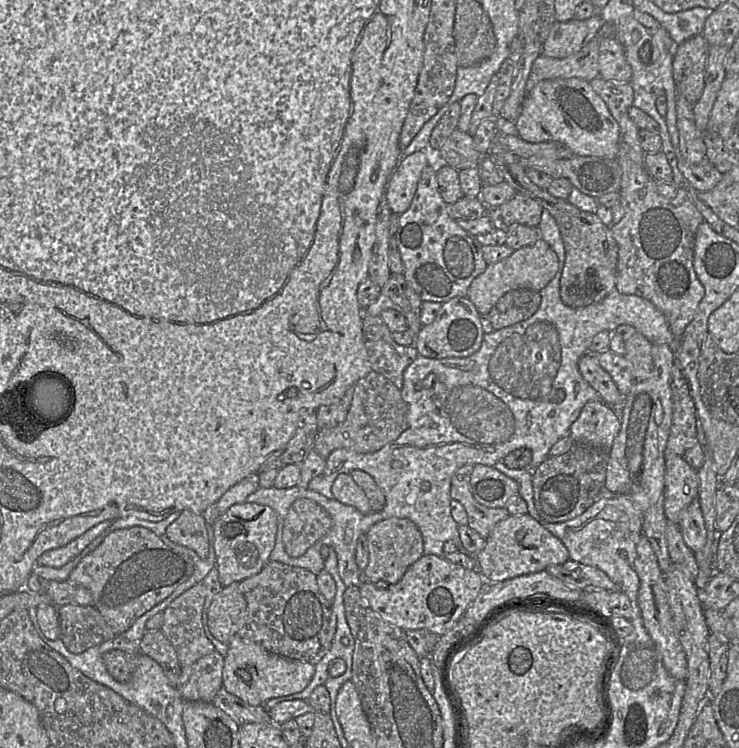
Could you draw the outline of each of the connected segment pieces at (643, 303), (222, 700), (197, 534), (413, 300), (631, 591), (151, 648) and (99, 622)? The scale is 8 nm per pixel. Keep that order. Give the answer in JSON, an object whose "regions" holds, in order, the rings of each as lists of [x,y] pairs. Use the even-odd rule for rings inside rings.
{"regions":[[[[543,210],[543,212],[542,212],[541,220],[539,221],[539,224],[537,225],[537,228],[538,228],[539,231],[540,231],[541,239],[544,240],[544,241],[545,241],[545,242],[546,242],[546,243],[552,248],[552,250],[557,254],[557,256],[558,256],[558,260],[559,260],[559,270],[558,270],[556,276],[555,276],[555,277],[553,278],[553,280],[550,281],[550,282],[549,282],[549,283],[548,283],[543,289],[541,289],[541,290],[539,291],[540,296],[541,296],[541,303],[540,303],[540,306],[539,306],[538,310],[537,310],[537,311],[536,311],[531,317],[529,317],[528,319],[526,319],[526,320],[524,320],[524,321],[521,321],[521,322],[519,322],[519,323],[513,324],[513,325],[511,325],[511,326],[508,326],[508,327],[505,327],[505,328],[502,328],[502,329],[496,330],[496,331],[492,331],[492,332],[490,332],[490,333],[485,333],[480,348],[479,348],[474,354],[472,354],[472,355],[470,355],[470,356],[468,356],[468,357],[450,357],[450,358],[435,359],[435,358],[426,358],[426,357],[423,357],[423,356],[418,356],[418,357],[417,357],[417,358],[416,358],[416,359],[415,359],[415,360],[414,360],[414,361],[413,361],[413,362],[412,362],[412,363],[411,363],[411,364],[405,369],[405,371],[404,371],[404,373],[403,373],[403,384],[402,384],[402,387],[401,387],[401,389],[400,389],[400,390],[401,390],[401,396],[402,396],[403,400],[404,400],[404,401],[406,402],[406,404],[407,404],[407,423],[408,423],[408,428],[407,428],[405,431],[403,431],[403,432],[401,433],[401,435],[400,435],[397,439],[395,439],[394,441],[392,441],[392,442],[386,444],[385,446],[383,446],[380,450],[378,450],[378,451],[376,451],[376,452],[372,452],[372,453],[358,453],[358,452],[355,452],[355,451],[351,451],[351,450],[347,450],[347,449],[344,449],[344,448],[340,448],[340,449],[336,449],[336,450],[332,451],[332,453],[326,458],[325,462],[329,462],[329,463],[328,463],[328,466],[325,468],[324,474],[330,474],[331,469],[333,469],[333,470],[334,470],[334,469],[339,469],[339,470],[342,471],[342,472],[343,472],[344,470],[348,469],[347,474],[349,474],[350,472],[355,471],[355,470],[361,470],[361,471],[364,471],[364,472],[368,473],[369,475],[371,475],[371,476],[373,477],[373,479],[375,480],[376,484],[380,487],[380,489],[382,490],[382,492],[383,492],[383,494],[384,494],[384,496],[385,496],[385,505],[384,505],[384,507],[383,507],[380,511],[374,512],[374,513],[369,514],[369,515],[364,515],[364,514],[360,513],[356,508],[354,508],[354,507],[352,507],[352,506],[349,506],[349,505],[345,505],[345,504],[343,504],[343,503],[340,503],[339,501],[337,501],[337,500],[335,500],[335,499],[328,499],[327,497],[325,497],[325,496],[323,496],[323,495],[321,495],[321,494],[319,494],[319,493],[317,493],[317,492],[314,492],[314,491],[311,491],[311,490],[308,489],[308,488],[302,488],[302,487],[299,487],[299,486],[295,486],[295,487],[288,488],[288,489],[278,489],[278,488],[273,488],[273,487],[272,487],[272,488],[258,487],[258,488],[255,490],[255,492],[253,492],[252,494],[250,494],[250,495],[246,498],[246,502],[248,502],[248,503],[257,503],[257,504],[261,504],[261,505],[267,505],[267,506],[269,506],[270,508],[272,508],[272,509],[276,512],[276,514],[277,514],[277,516],[278,516],[278,531],[283,531],[284,519],[285,519],[285,517],[286,517],[286,515],[287,515],[288,509],[290,508],[290,506],[293,504],[293,502],[294,502],[295,500],[297,500],[297,499],[299,499],[299,498],[306,498],[306,499],[309,499],[309,500],[314,501],[316,504],[318,504],[320,507],[322,507],[322,508],[323,508],[323,509],[329,514],[329,516],[330,516],[330,518],[331,518],[331,527],[330,527],[328,533],[327,533],[322,539],[320,539],[319,541],[317,541],[313,546],[311,546],[311,547],[308,549],[307,553],[310,551],[310,549],[313,549],[313,548],[314,548],[319,542],[321,542],[321,543],[325,543],[325,546],[328,546],[328,547],[334,549],[335,552],[336,552],[336,554],[337,554],[337,559],[338,559],[338,573],[339,573],[339,576],[340,576],[341,580],[343,581],[343,583],[345,584],[346,587],[351,587],[351,586],[358,586],[358,587],[359,587],[363,582],[366,582],[366,581],[363,579],[362,571],[359,569],[359,567],[358,567],[358,565],[357,565],[357,563],[356,563],[356,560],[355,560],[355,552],[356,552],[357,542],[358,542],[358,540],[359,540],[360,538],[362,538],[362,537],[365,536],[366,532],[370,529],[370,527],[371,527],[373,524],[375,524],[375,523],[377,523],[377,522],[379,522],[379,521],[381,521],[381,520],[384,520],[384,519],[388,519],[388,518],[404,518],[404,519],[408,519],[408,520],[410,520],[412,523],[414,523],[414,524],[416,525],[416,527],[419,529],[420,533],[421,533],[421,536],[422,536],[422,539],[423,539],[423,553],[424,553],[425,555],[435,555],[435,556],[438,556],[438,557],[442,557],[442,556],[444,556],[445,553],[444,553],[444,551],[443,551],[443,546],[444,546],[444,544],[445,544],[447,541],[454,541],[454,542],[456,543],[456,545],[458,546],[459,550],[462,551],[462,546],[461,546],[461,543],[460,543],[460,537],[459,537],[459,531],[458,531],[458,527],[459,527],[459,525],[456,523],[456,521],[453,519],[453,517],[452,517],[452,515],[451,515],[451,506],[450,506],[450,504],[451,504],[452,498],[451,498],[451,495],[450,495],[450,489],[451,489],[451,480],[452,480],[453,475],[457,472],[458,469],[460,469],[462,466],[465,466],[465,465],[486,465],[486,466],[494,466],[497,462],[503,460],[503,458],[504,458],[506,455],[508,455],[510,452],[515,451],[515,450],[518,450],[518,449],[522,449],[522,448],[528,449],[528,450],[530,450],[530,451],[532,452],[532,460],[531,460],[530,464],[529,464],[529,467],[528,467],[528,468],[524,468],[524,469],[534,470],[534,469],[535,469],[536,467],[538,467],[543,461],[545,461],[545,460],[549,457],[549,451],[550,451],[551,447],[552,447],[552,446],[553,446],[558,440],[560,440],[561,438],[563,438],[565,435],[567,435],[567,434],[569,433],[569,429],[570,429],[571,425],[572,425],[573,422],[578,418],[578,416],[579,416],[579,414],[580,414],[581,409],[583,408],[583,406],[584,406],[585,404],[587,404],[588,402],[591,402],[591,401],[599,401],[599,400],[602,400],[602,399],[601,399],[601,396],[598,394],[598,392],[597,392],[594,388],[592,388],[592,387],[591,387],[591,386],[585,381],[585,379],[582,377],[582,375],[581,375],[581,373],[580,373],[580,371],[579,371],[579,368],[578,368],[579,360],[581,359],[582,356],[584,356],[584,355],[586,355],[586,354],[589,354],[589,347],[590,347],[590,345],[591,345],[591,342],[592,342],[593,338],[594,338],[598,333],[603,332],[603,331],[614,331],[614,330],[615,330],[618,326],[620,326],[620,325],[629,325],[629,326],[634,327],[634,328],[636,329],[637,332],[641,333],[641,334],[642,334],[645,338],[647,338],[652,344],[669,344],[669,345],[672,345],[673,347],[675,347],[675,349],[676,349],[676,344],[678,344],[678,340],[677,340],[677,339],[675,338],[675,336],[672,334],[672,332],[671,332],[671,330],[670,330],[670,328],[669,328],[669,325],[668,325],[667,319],[666,319],[666,317],[664,316],[664,314],[663,314],[658,308],[656,308],[656,307],[655,307],[650,301],[648,301],[648,300],[646,300],[646,299],[644,299],[644,298],[641,298],[641,297],[639,297],[639,296],[621,294],[620,292],[618,292],[618,291],[614,288],[614,289],[612,289],[612,290],[609,292],[609,294],[608,294],[605,298],[603,298],[603,299],[602,299],[600,302],[598,302],[598,303],[595,303],[595,304],[592,304],[592,305],[589,305],[589,306],[586,306],[586,307],[582,307],[582,308],[571,308],[571,307],[566,306],[566,305],[562,302],[561,297],[560,297],[560,277],[561,277],[561,270],[562,270],[562,268],[563,268],[563,266],[564,266],[564,262],[565,262],[565,246],[564,246],[564,243],[563,243],[562,237],[561,237],[560,229],[559,229],[559,227],[558,227],[558,224],[557,224],[557,222],[556,222],[556,220],[553,218],[553,216],[552,216],[549,212],[547,212],[547,211],[545,211],[545,210]]],[[[224,687],[218,690],[211,702],[231,717],[239,726],[270,721],[265,706],[250,705],[230,694]]],[[[190,510],[180,512],[166,528],[165,536],[175,544],[195,551],[202,559],[209,555],[211,526],[201,513]]],[[[391,274],[379,297],[363,309],[363,316],[379,315],[387,309],[397,310],[406,318],[408,326],[406,332],[416,337],[423,326],[420,321],[422,302],[403,274]]],[[[603,487],[603,493],[581,515],[560,523],[541,523],[549,532],[559,538],[568,549],[570,559],[585,565],[596,567],[605,572],[626,594],[632,604],[638,604],[640,580],[634,569],[636,546],[643,535],[644,515],[649,507],[646,495],[627,495],[612,493]]],[[[160,630],[146,631],[139,641],[141,654],[156,661],[170,685],[176,689],[182,673],[182,666],[170,641]]],[[[65,604],[57,608],[60,624],[60,640],[66,648],[72,653],[82,653],[87,649],[113,640],[116,636],[121,635],[116,633],[113,627],[105,620],[101,613],[93,606],[80,606],[76,604]]]]}

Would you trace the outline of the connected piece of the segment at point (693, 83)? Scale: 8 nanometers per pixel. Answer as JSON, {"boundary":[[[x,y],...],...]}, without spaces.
{"boundary":[[[699,34],[676,47],[673,59],[673,79],[678,95],[695,104],[705,87],[705,68],[710,45]]]}

